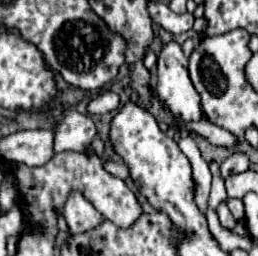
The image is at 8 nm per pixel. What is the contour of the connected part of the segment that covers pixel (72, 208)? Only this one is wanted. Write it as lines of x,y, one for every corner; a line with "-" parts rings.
74,191
66,205
64,205
64,217
66,217
66,223
70,227
70,233
76,235
76,233
84,233
88,229
96,229
96,225
102,223
102,215
94,209
94,205
90,201
86,201
82,197
82,193

